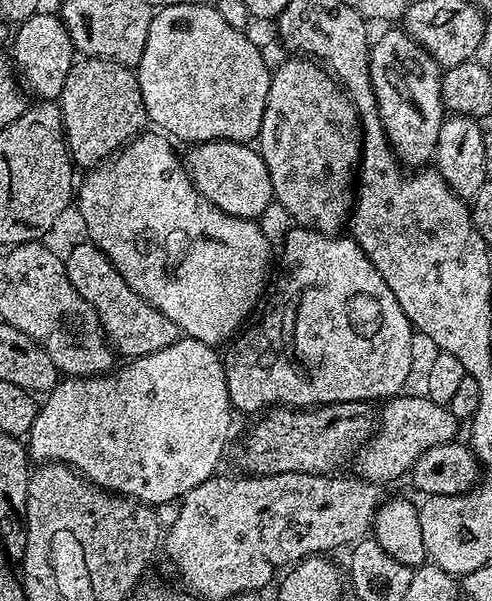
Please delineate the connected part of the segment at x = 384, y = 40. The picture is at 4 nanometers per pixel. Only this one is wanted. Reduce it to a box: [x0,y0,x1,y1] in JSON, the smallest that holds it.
[369,26,447,166]

